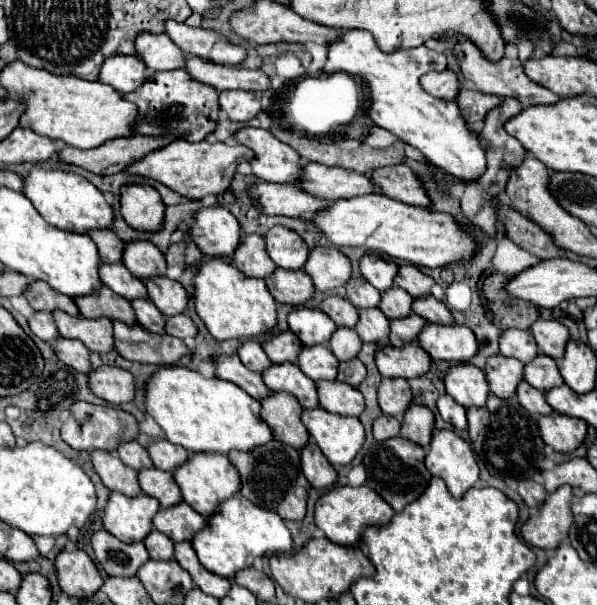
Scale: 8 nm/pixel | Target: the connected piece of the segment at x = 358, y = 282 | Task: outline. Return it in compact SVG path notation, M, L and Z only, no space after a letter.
M348 279L348 283L344 285L346 293L348 293L348 301L358 307L358 309L366 309L366 307L376 307L380 303L380 291L374 289L372 285L364 283L362 279Z

